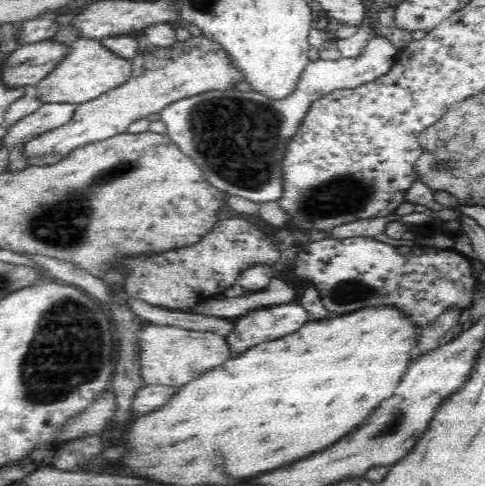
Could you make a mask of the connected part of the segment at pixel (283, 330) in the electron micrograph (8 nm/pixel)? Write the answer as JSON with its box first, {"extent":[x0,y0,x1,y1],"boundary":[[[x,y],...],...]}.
{"extent":[225,304,307,354],"boundary":[[[301,304],[269,305],[235,318],[233,330],[225,337],[232,352],[240,354],[256,344],[291,334],[307,321],[307,310]]]}

